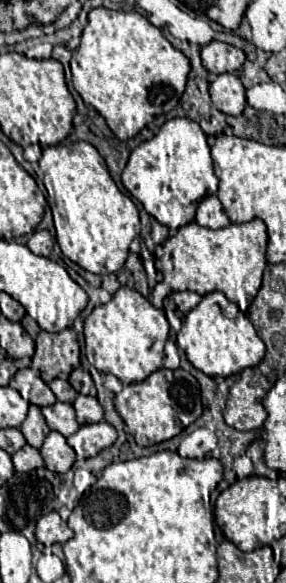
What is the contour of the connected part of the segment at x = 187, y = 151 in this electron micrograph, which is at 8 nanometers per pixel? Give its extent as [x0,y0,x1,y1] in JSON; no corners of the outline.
[123,118,217,230]

